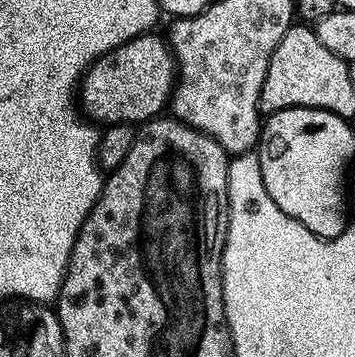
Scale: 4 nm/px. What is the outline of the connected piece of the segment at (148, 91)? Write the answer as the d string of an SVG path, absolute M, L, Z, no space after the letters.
M155 31L143 32L141 36L130 38L124 44L119 44L117 48L107 52L105 56L92 61L78 85L78 104L89 121L100 126L127 123L140 126L159 117L165 111L178 79L178 65L167 39L163 35L156 35Z

